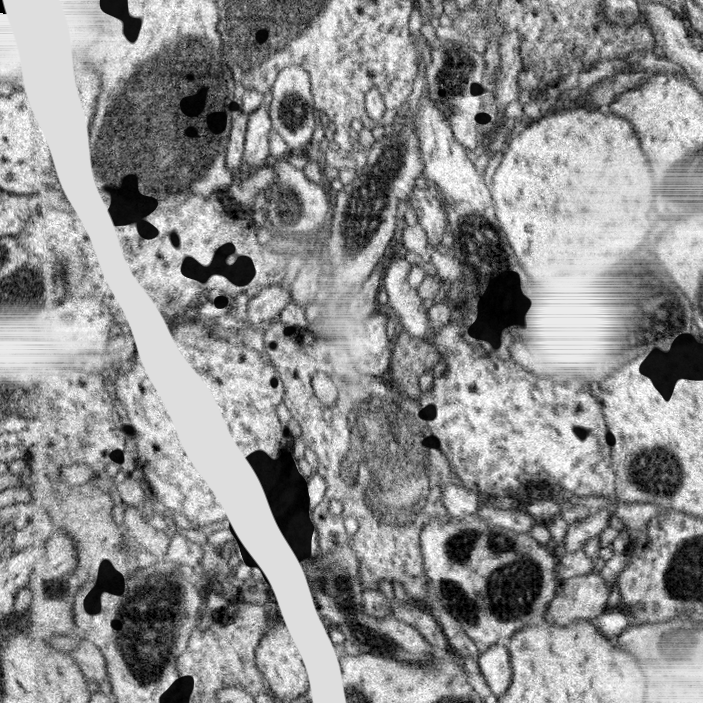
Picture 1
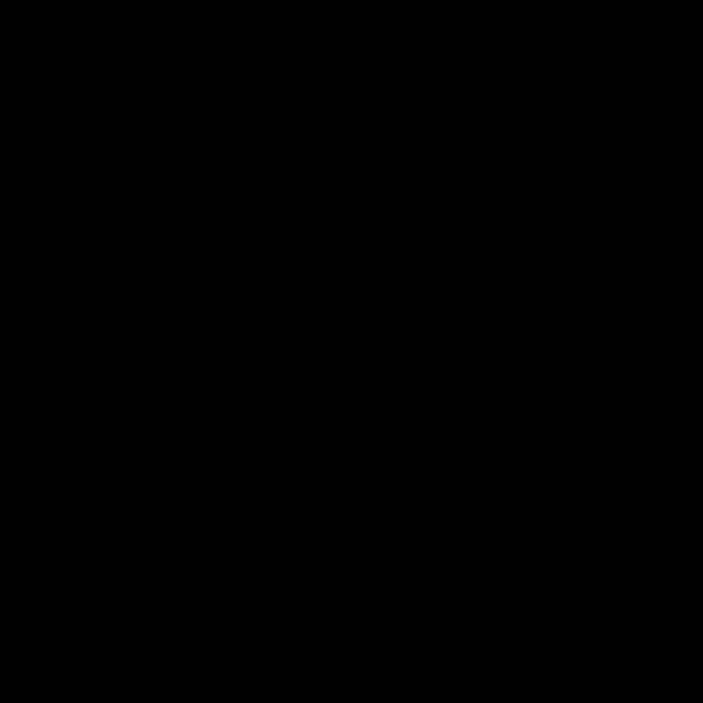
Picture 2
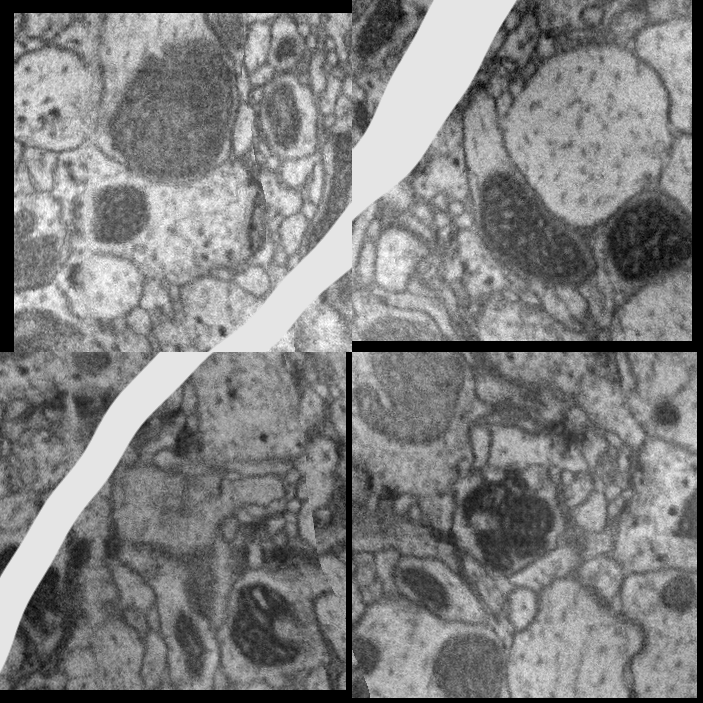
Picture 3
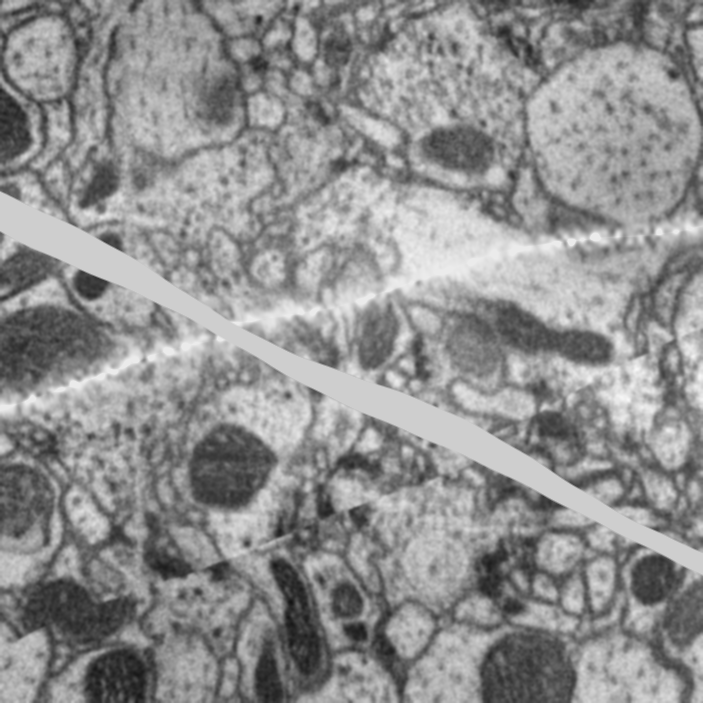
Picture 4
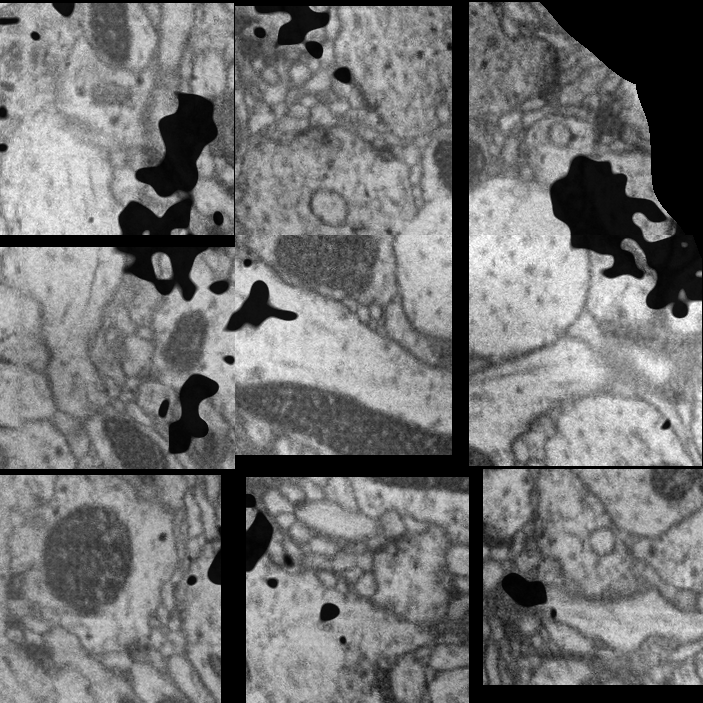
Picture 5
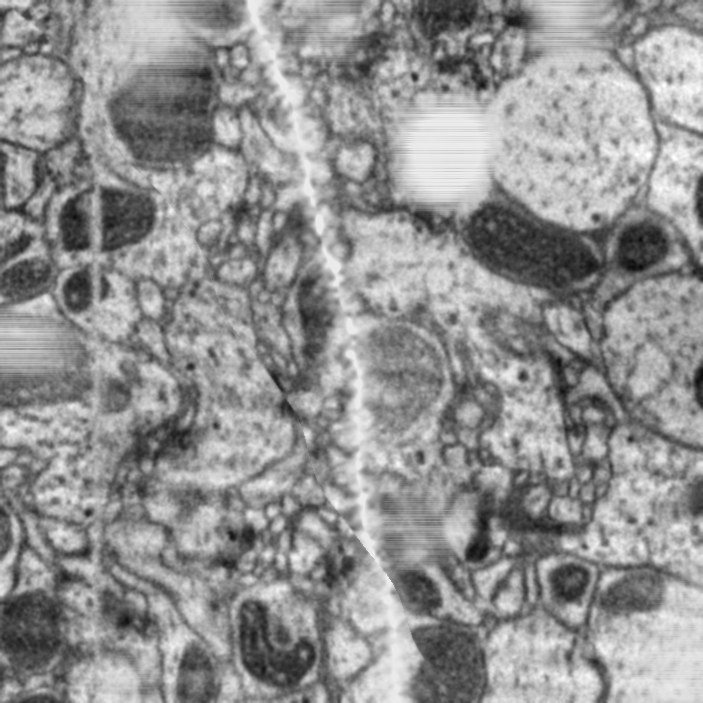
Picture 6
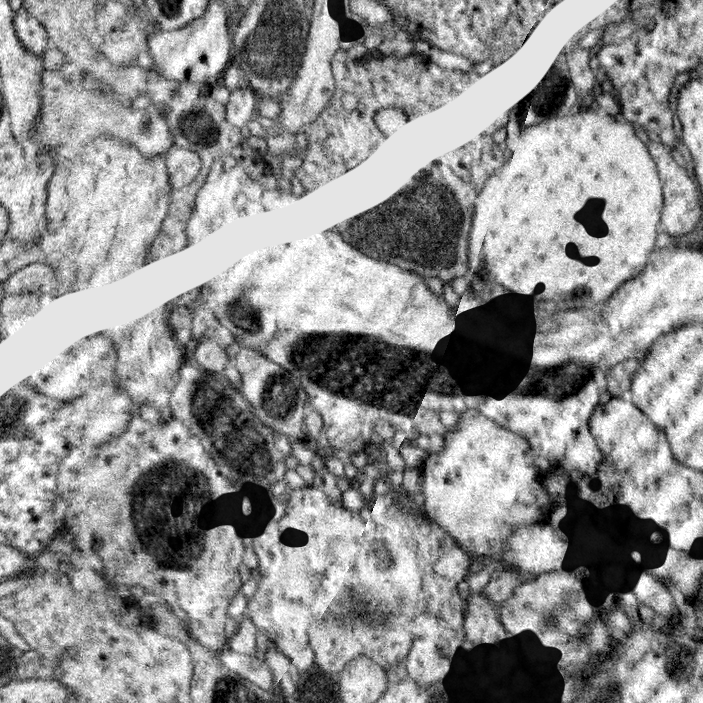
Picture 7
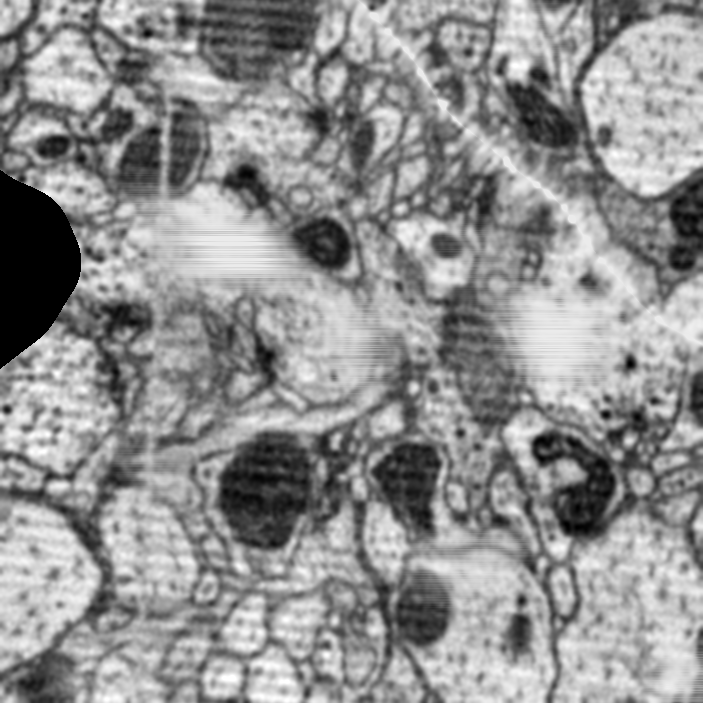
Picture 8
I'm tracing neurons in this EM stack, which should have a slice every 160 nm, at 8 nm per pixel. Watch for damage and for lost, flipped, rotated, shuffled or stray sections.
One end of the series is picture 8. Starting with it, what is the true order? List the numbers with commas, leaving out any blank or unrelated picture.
8, 1, 3, 6, 4, 5, 7

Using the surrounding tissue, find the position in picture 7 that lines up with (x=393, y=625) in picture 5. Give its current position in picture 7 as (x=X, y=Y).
(x=467, y=539)

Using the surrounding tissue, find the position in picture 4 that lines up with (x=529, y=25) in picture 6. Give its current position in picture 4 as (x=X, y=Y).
(x=578, y=7)

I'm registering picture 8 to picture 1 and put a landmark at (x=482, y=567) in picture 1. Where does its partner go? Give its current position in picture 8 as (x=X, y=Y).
(x=559, y=485)

